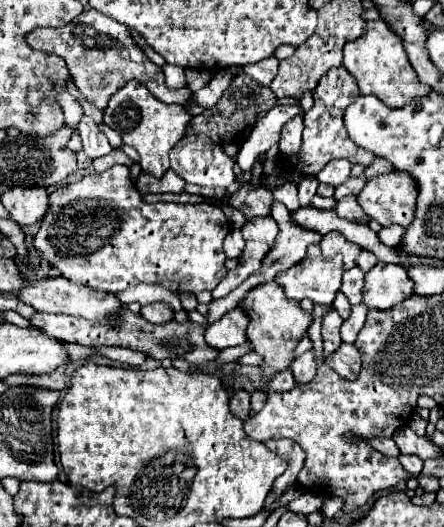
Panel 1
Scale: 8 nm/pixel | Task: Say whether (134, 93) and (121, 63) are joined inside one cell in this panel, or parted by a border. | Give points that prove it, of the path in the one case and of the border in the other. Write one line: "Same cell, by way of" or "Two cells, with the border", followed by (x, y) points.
Two cells, with the border (103, 110), (108, 106), (112, 95), (123, 89), (124, 85), (129, 84), (130, 81), (137, 81), (140, 85), (144, 85), (162, 103), (173, 104)

